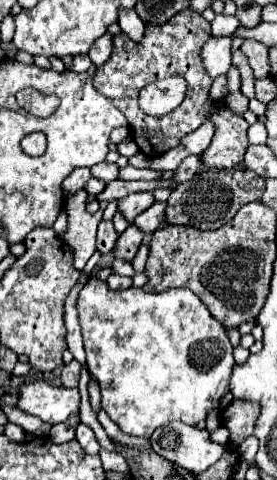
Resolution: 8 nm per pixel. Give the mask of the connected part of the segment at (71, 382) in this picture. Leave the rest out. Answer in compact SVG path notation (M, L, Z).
M72 360L70 364L64 364L62 368L62 386L66 388L76 388L78 386L78 378L80 378L80 364L76 360Z

